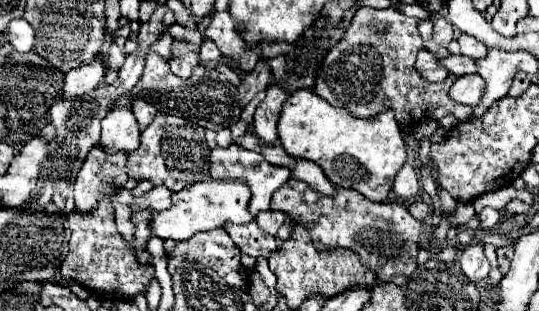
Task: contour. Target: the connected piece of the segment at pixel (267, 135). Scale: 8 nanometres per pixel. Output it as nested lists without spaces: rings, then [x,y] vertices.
[[[274,84],[274,86],[270,86],[266,90],[266,100],[256,108],[256,114],[254,114],[254,132],[266,144],[278,142],[276,122],[280,118],[280,112],[282,112],[282,106],[284,106],[286,98],[288,98],[286,90],[282,90],[280,86]]]

